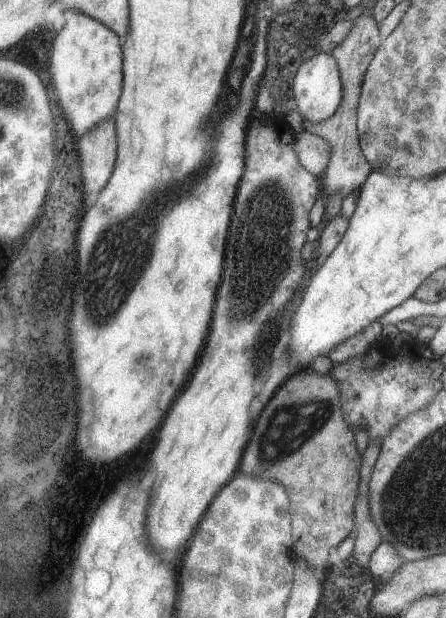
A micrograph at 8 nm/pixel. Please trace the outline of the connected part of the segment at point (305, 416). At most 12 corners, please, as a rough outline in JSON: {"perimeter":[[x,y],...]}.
{"perimeter":[[292,371],[242,473],[288,484],[296,556],[326,571],[360,462],[339,384]]}

